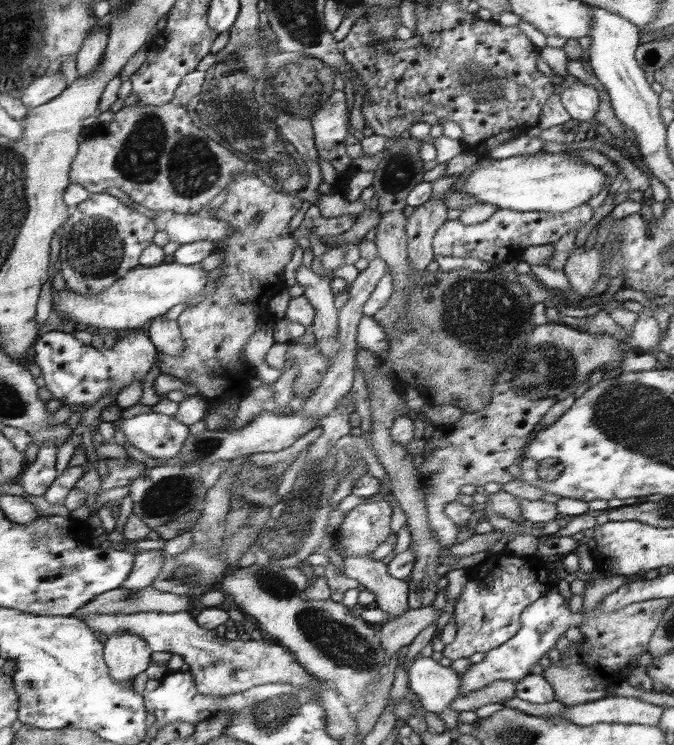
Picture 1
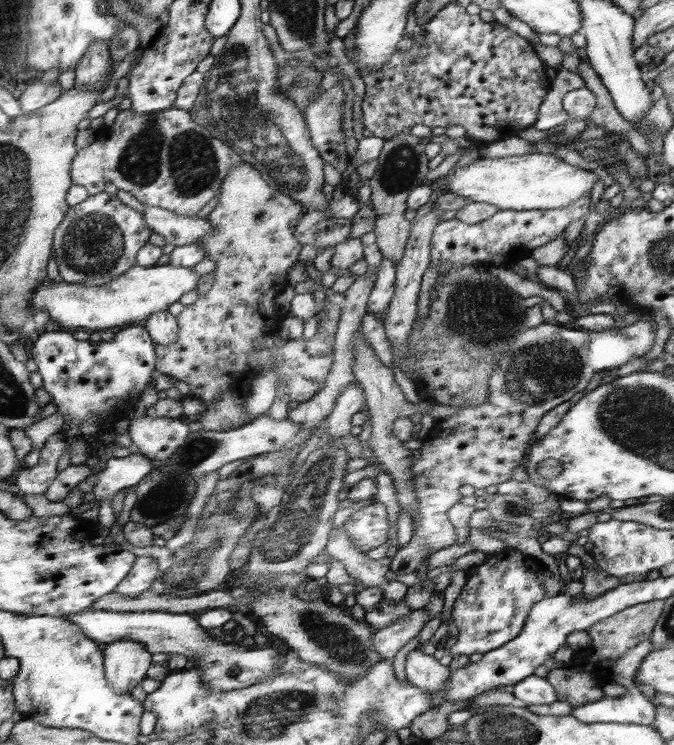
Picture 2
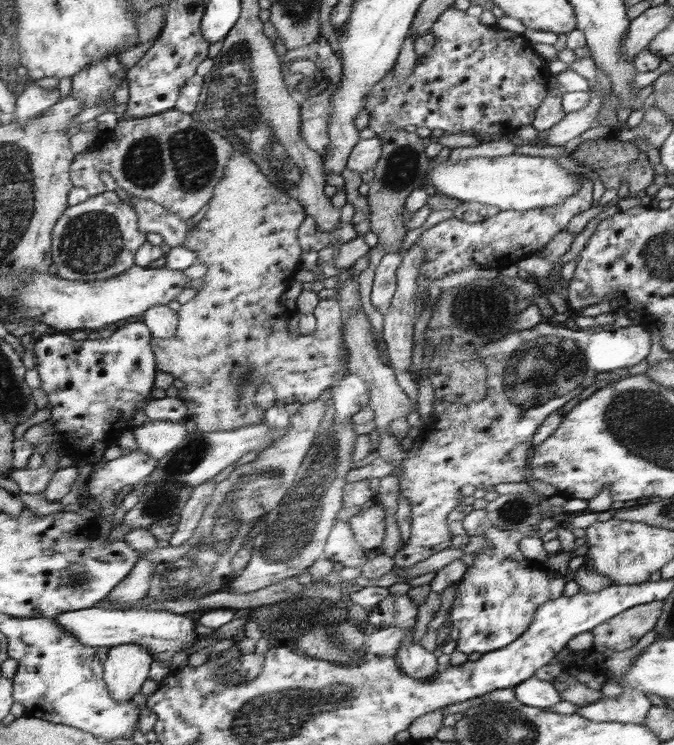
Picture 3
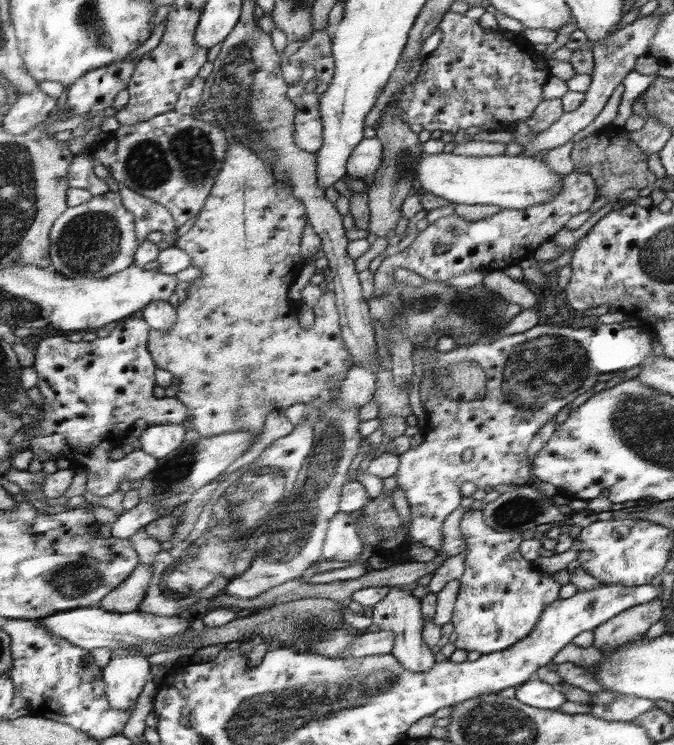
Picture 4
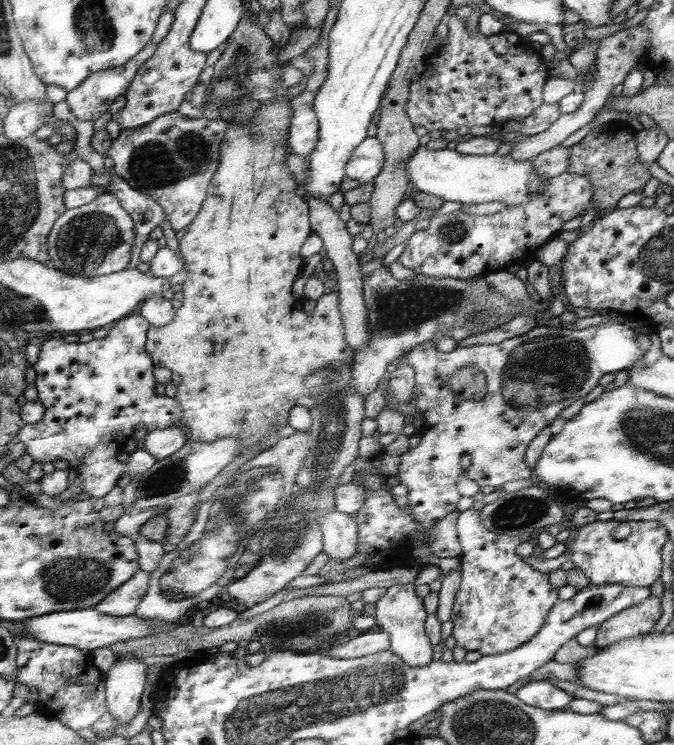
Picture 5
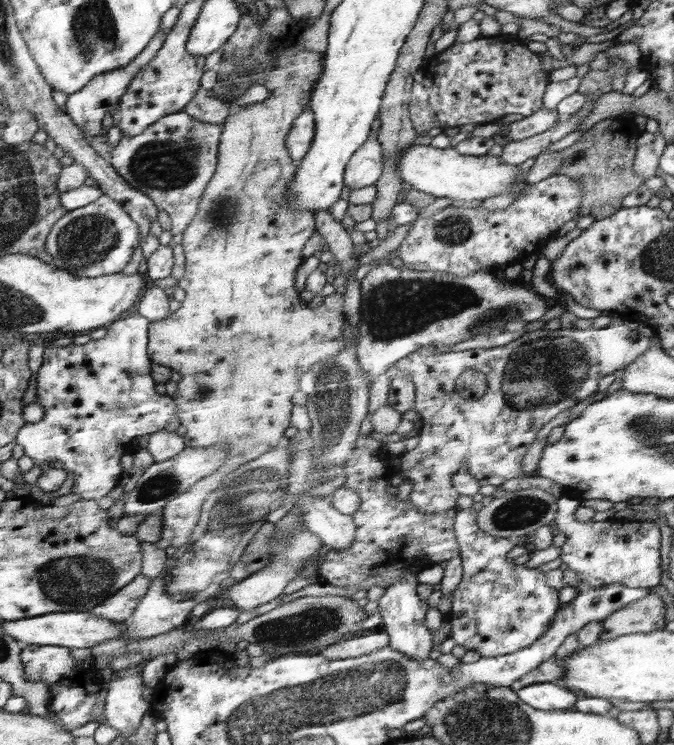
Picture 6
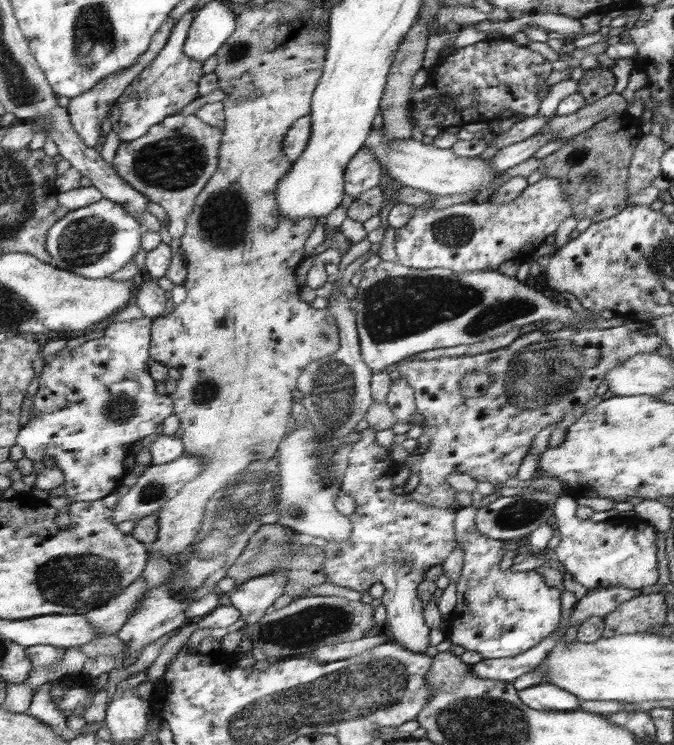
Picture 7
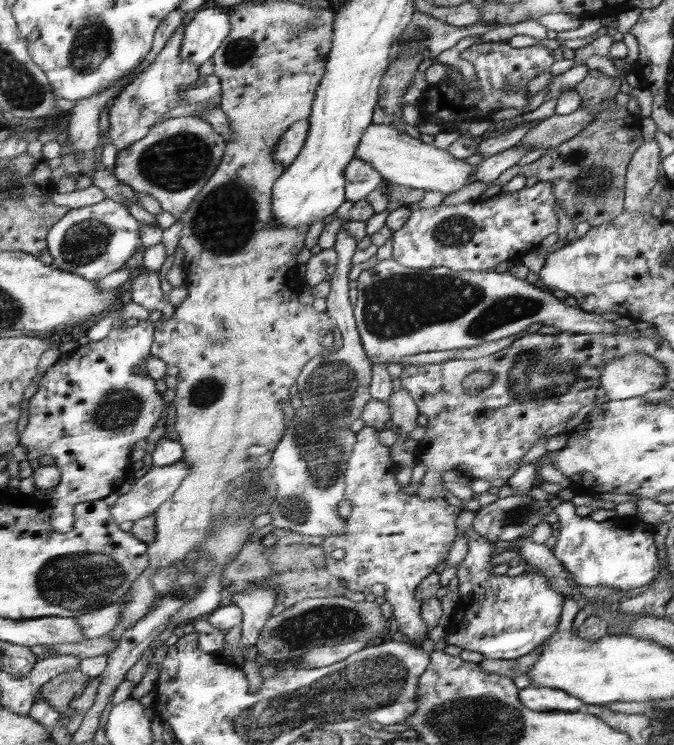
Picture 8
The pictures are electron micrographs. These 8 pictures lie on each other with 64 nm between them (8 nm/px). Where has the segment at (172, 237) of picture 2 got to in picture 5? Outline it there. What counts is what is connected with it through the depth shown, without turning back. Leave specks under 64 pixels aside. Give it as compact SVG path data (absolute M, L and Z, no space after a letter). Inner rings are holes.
M110 174L110 186L105 189L105 192L114 195L135 221L136 236L134 236L132 256L128 264L128 270L135 270L141 263L141 248L150 239L150 232L154 228L162 228L162 221L168 219L167 215L156 200L135 190L116 174Z

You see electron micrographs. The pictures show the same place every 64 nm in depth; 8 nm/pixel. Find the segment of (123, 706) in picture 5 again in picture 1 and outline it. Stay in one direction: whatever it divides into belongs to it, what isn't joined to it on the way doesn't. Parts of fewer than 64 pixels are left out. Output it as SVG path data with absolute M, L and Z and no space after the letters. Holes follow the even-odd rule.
M119 633L108 637L103 646L103 659L110 667L110 676L116 683L128 685L152 665L150 648L140 636Z

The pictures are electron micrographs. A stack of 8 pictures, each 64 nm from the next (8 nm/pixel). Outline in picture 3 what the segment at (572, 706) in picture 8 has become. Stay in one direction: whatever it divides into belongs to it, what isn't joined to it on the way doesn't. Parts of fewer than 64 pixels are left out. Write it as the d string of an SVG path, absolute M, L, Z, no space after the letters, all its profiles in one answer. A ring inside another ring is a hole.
M528 678L523 685L516 686L513 689L516 692L516 699L528 706L536 708L552 708L561 700L560 694L550 682L538 680L538 678Z

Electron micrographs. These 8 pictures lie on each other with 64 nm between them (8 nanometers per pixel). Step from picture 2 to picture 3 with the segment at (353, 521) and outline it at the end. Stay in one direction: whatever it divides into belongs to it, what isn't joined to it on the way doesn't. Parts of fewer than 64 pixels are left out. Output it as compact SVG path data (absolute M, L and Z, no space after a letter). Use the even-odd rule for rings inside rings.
M372 503L349 519L354 538L366 552L381 546L386 532L385 516L384 506Z

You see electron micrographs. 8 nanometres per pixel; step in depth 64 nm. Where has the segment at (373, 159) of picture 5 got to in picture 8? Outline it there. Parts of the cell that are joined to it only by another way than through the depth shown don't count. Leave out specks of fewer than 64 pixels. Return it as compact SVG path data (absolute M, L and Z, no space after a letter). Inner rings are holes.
M356 158L348 164L344 173L345 200L352 203L365 200L370 192L386 186L376 169Z

